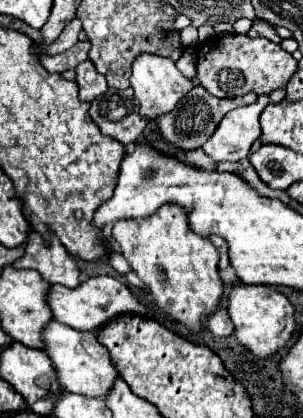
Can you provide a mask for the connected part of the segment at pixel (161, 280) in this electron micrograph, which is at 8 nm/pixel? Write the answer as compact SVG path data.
M165 203L145 219L121 219L113 225L113 239L139 279L151 289L155 303L193 333L221 305L223 281L217 275L219 251L207 237L191 231L185 207Z

